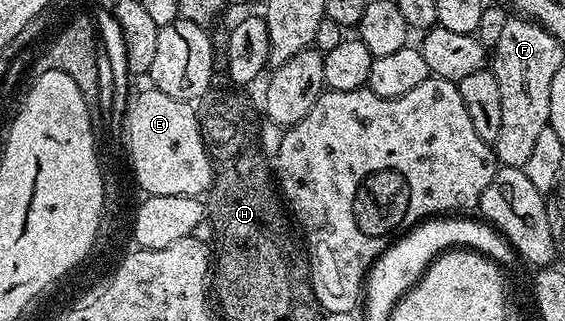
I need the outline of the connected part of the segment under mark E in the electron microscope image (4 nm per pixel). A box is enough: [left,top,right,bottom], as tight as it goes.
[129,87,213,197]

